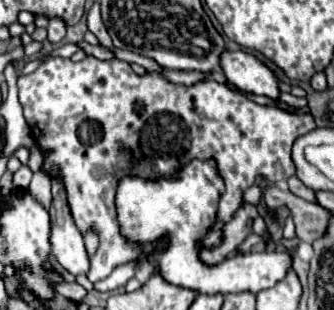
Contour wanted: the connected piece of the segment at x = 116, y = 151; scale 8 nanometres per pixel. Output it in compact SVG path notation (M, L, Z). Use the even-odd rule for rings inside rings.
M51 56L45 62L41 62L41 66L35 72L19 76L17 86L25 120L33 132L33 138L47 154L45 166L65 182L71 216L79 232L83 236L87 232L95 232L99 236L99 248L95 256L91 256L89 260L89 282L107 278L115 266L133 262L141 254L141 248L127 242L119 232L113 198L117 180L121 176L137 174L143 178L169 178L173 170L179 170L191 158L215 158L219 174L225 180L225 192L219 200L217 218L221 222L229 222L237 208L241 208L243 204L243 192L255 182L257 176L265 176L269 178L269 182L279 182L295 174L295 164L291 162L291 146L299 136L315 128L311 114L297 116L281 108L259 106L215 80L195 82L191 86L173 84L159 72L145 72L139 76L131 70L127 62L117 58L97 60L95 56L85 56L81 62L71 62L69 58ZM191 126L193 154L189 152Z

